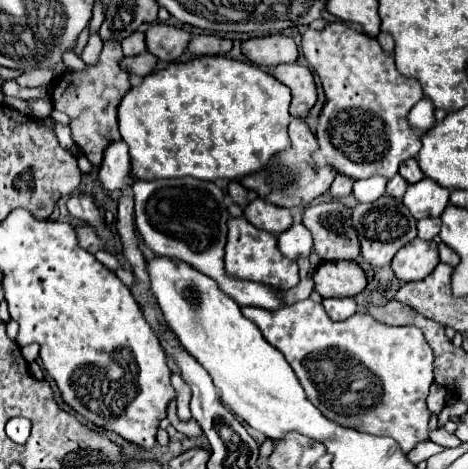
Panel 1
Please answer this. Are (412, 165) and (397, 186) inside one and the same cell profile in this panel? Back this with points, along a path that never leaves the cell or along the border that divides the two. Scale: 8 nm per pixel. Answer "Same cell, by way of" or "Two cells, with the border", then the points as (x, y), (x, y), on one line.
Two cells, with the border (399, 173), (402, 175), (402, 178), (404, 178), (404, 180), (408, 182), (409, 185)

